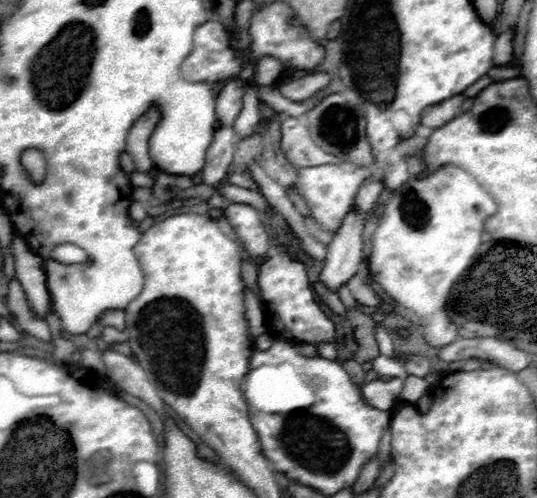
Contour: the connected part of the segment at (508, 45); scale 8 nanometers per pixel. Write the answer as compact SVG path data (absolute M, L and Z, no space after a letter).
M504 31L498 35L496 45L494 45L494 65L508 65L514 59L514 31Z

